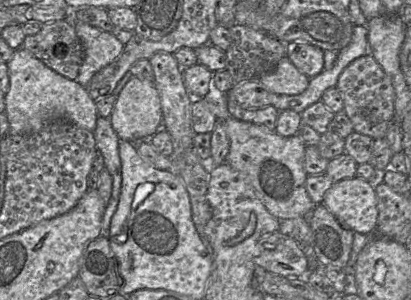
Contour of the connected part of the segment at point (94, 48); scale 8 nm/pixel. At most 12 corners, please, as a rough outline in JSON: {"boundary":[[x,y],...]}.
{"boundary":[[84,22],[73,25],[83,47],[75,81],[85,87],[117,59],[124,44]]}

